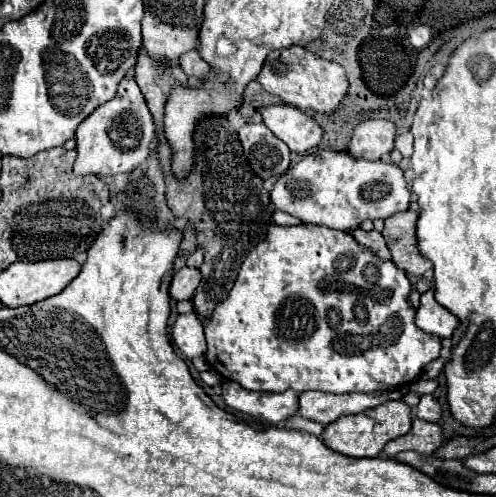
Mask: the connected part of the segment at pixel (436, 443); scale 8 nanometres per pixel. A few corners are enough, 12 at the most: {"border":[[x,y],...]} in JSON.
{"border":[[414,418],[412,430],[388,442],[384,452],[432,454],[442,444],[440,424]]}

